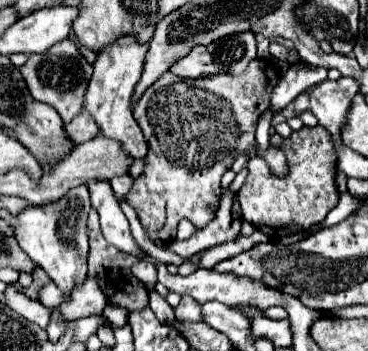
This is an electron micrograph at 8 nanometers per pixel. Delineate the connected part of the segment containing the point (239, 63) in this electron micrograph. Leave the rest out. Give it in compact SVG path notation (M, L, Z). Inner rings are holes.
M241 32L233 36L219 38L207 46L195 46L185 58L171 66L171 72L181 78L205 78L215 74L241 74L247 64L257 56L257 40L253 32Z

